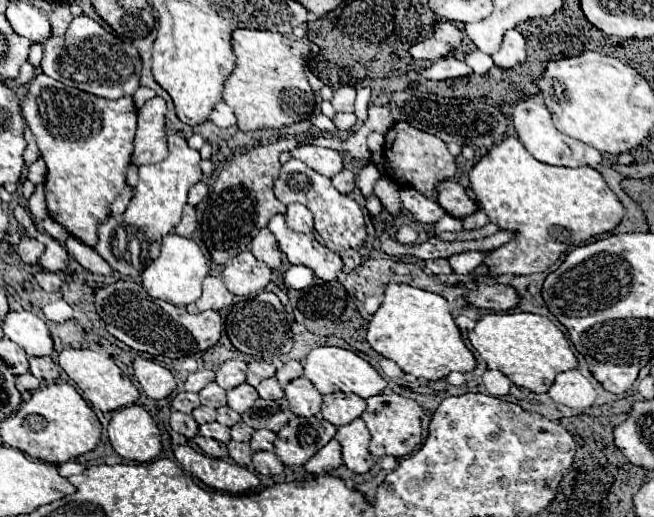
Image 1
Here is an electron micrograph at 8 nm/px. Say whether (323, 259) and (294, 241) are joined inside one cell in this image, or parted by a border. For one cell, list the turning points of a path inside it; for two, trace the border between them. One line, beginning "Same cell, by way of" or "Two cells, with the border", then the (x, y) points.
Same cell, by way of (301, 254)

